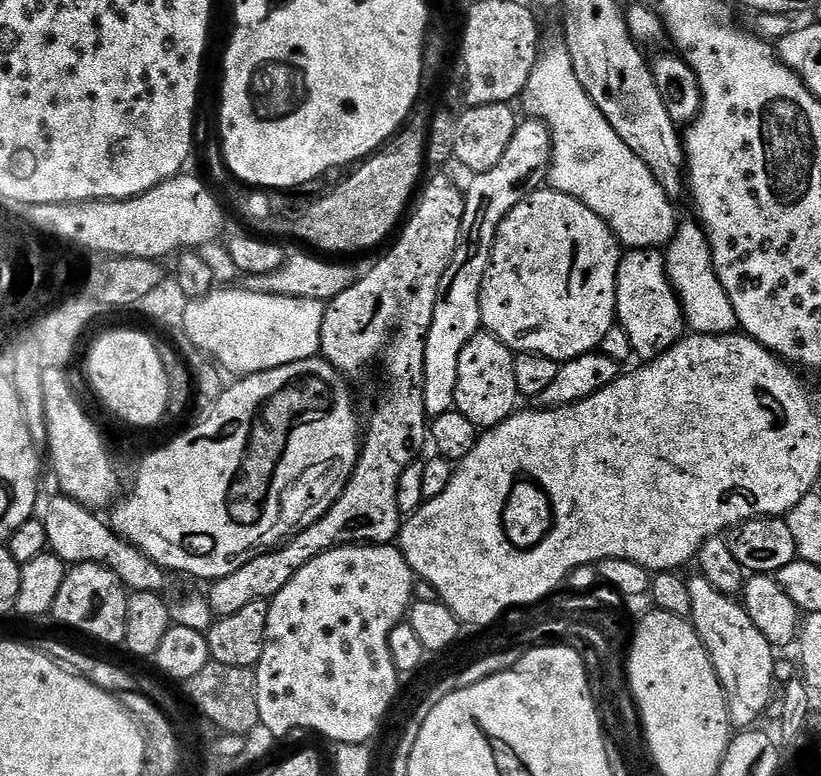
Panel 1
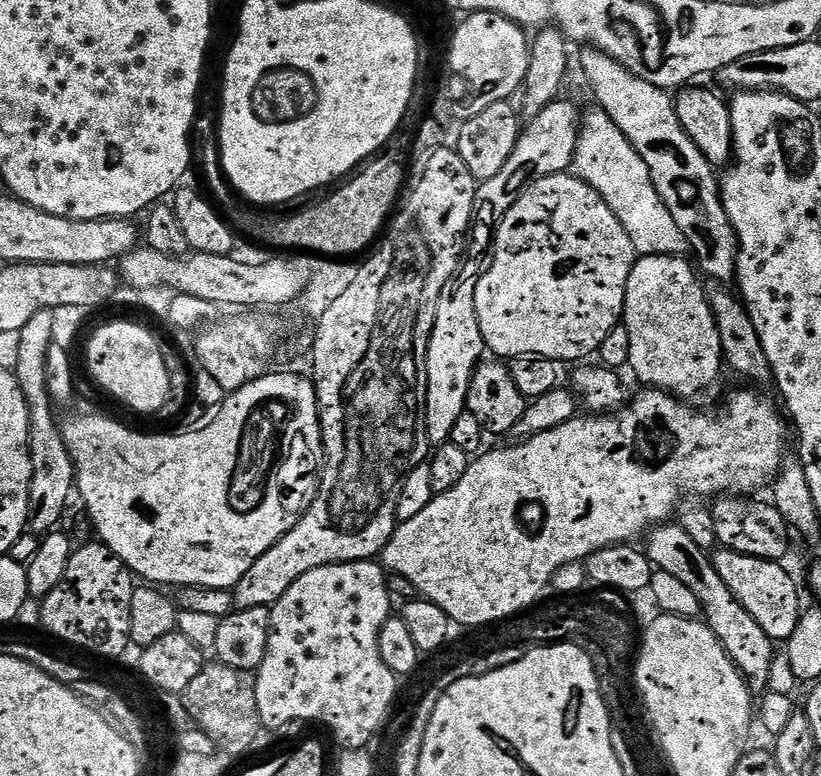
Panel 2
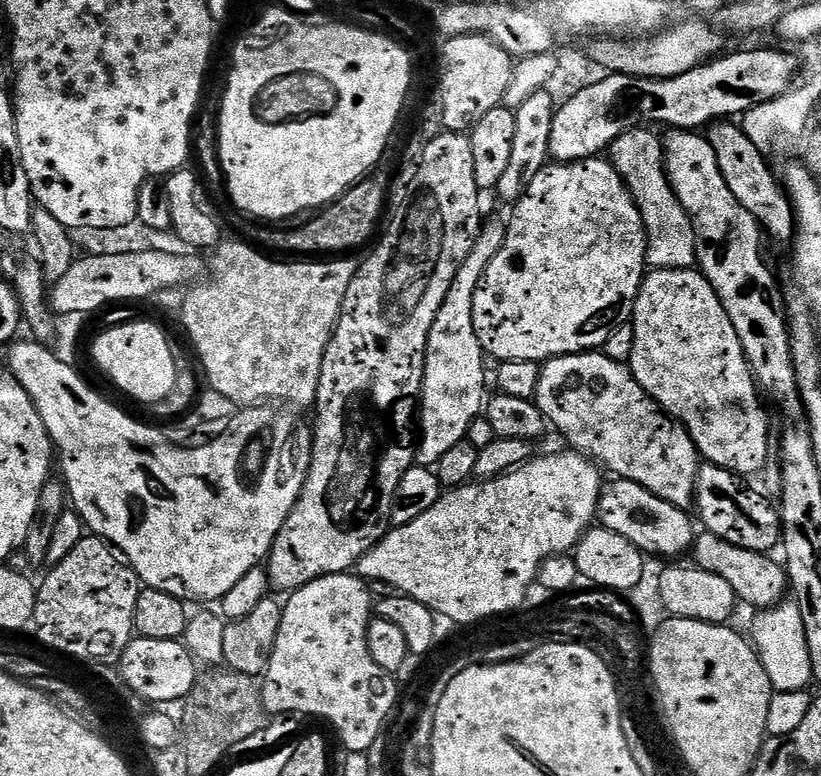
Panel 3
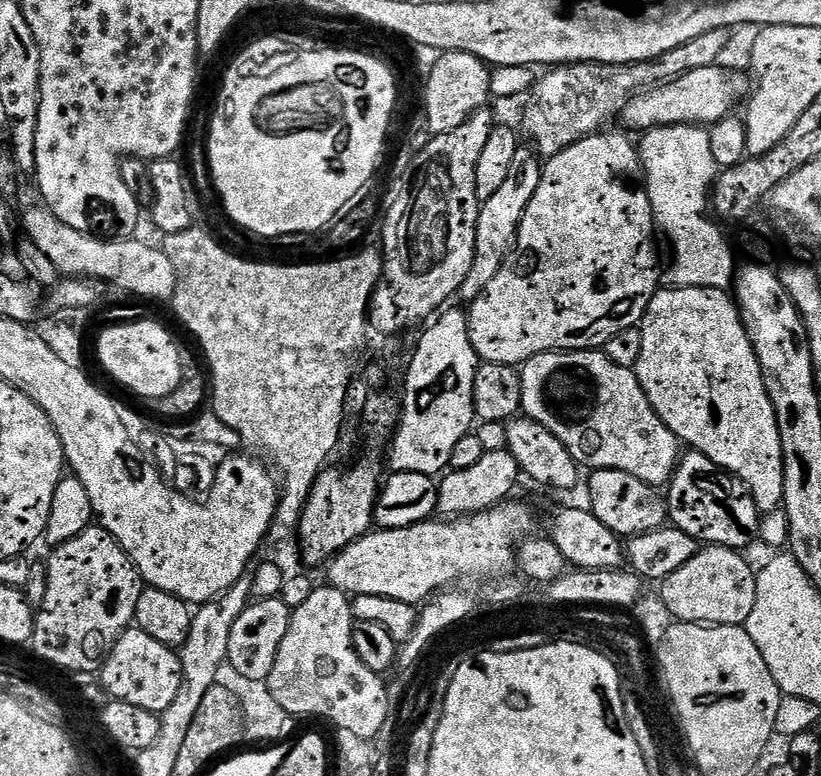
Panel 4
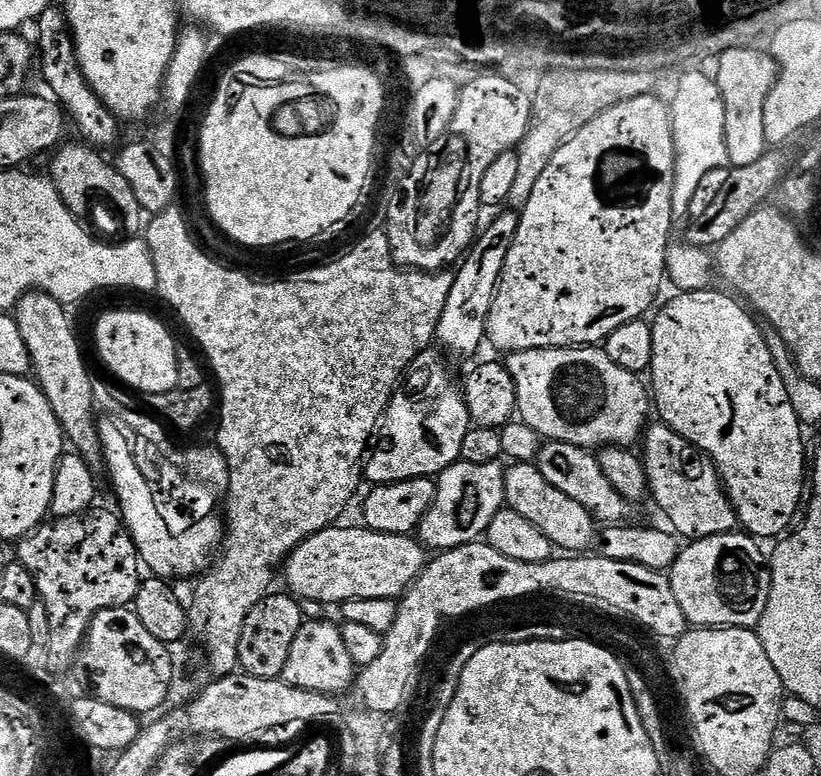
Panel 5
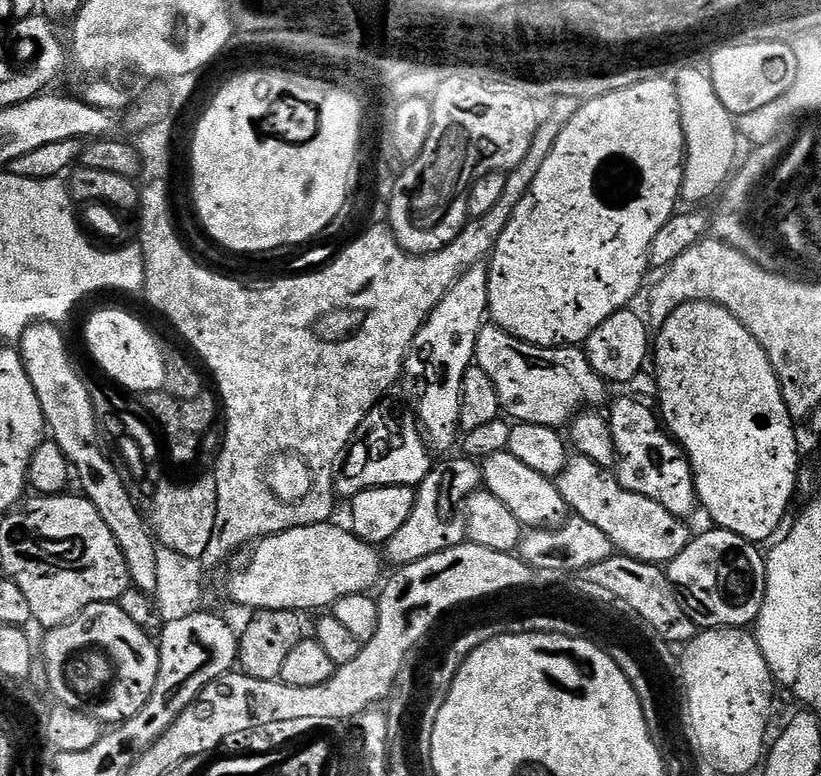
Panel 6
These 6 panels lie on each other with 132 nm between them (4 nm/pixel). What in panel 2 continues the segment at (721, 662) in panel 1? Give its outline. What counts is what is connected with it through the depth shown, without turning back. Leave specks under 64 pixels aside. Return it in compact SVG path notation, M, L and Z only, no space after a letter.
M665 522L653 528L651 532L647 533L647 540L646 555L653 565L658 566L661 572L674 574L674 578L680 579L694 593L694 598L698 598L703 623L707 624L712 633L719 638L726 654L734 662L734 666L744 675L749 692L753 694L767 693L770 682L770 666L774 655L774 649L772 649L774 642L768 637L766 630L762 630L762 626L758 626L758 622L754 622L754 618L750 618L750 614L746 614L746 606L742 606L742 602L738 602L734 598L734 594L730 594L726 582L722 582L722 578L718 578L718 570L714 570L711 555L705 549L700 548L698 542L694 542L694 538L690 538L690 534L686 534L686 530L679 522Z

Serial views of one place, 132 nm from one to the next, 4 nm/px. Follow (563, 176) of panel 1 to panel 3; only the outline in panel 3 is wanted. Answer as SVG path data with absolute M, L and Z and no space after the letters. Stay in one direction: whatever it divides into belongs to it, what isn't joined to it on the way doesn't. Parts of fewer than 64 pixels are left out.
M647 127L629 128L612 143L610 159L624 179L624 184L636 200L648 232L647 267L655 270L682 270L696 268L696 227L690 222L680 197L672 189L666 167L666 149L661 137Z

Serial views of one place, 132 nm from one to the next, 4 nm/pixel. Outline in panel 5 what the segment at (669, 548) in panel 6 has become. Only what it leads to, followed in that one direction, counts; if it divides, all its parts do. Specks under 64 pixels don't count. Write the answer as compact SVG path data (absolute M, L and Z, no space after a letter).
M557 440L544 442L540 445L540 452L537 453L534 463L542 478L546 478L546 482L550 482L554 490L562 490L566 498L574 498L578 506L582 506L592 515L593 521L603 522L608 526L620 526L631 517L628 515L631 514L633 505L626 498L622 498L618 490L614 490L614 486L610 486L606 474L602 474L595 455L589 449L563 444Z

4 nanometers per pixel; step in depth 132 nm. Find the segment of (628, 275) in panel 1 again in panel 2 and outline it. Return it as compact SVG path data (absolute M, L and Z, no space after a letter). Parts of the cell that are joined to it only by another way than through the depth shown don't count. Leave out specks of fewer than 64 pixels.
M640 256L636 259L626 282L622 323L626 334L630 334L628 368L644 383L641 385L670 392L685 402L692 402L695 396L710 391L719 382L720 371L725 371L726 361L708 292L700 285L697 269L693 265L692 269L686 261L684 256Z

